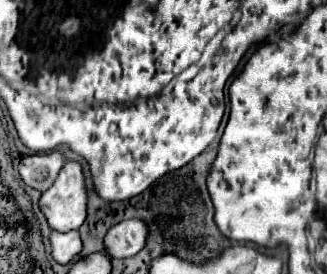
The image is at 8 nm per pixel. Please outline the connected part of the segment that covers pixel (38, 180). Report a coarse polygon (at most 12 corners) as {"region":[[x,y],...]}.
{"region":[[58,151],[20,159],[24,185],[44,191],[66,161]]}

